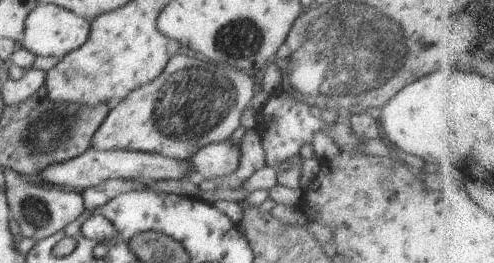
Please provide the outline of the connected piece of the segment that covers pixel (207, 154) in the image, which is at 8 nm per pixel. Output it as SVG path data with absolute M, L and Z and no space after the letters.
M231 138L213 142L201 148L193 158L188 158L193 166L192 177L201 180L229 176L237 170L241 156L241 142L233 143Z

